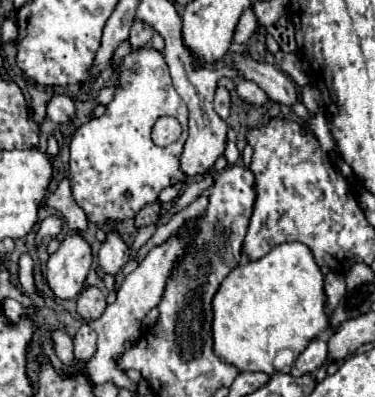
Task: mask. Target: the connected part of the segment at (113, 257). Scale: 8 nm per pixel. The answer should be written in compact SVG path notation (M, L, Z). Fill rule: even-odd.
M109 231L107 241L101 245L99 251L101 271L109 275L117 275L127 261L129 261L129 247L125 245L125 241L117 231Z

